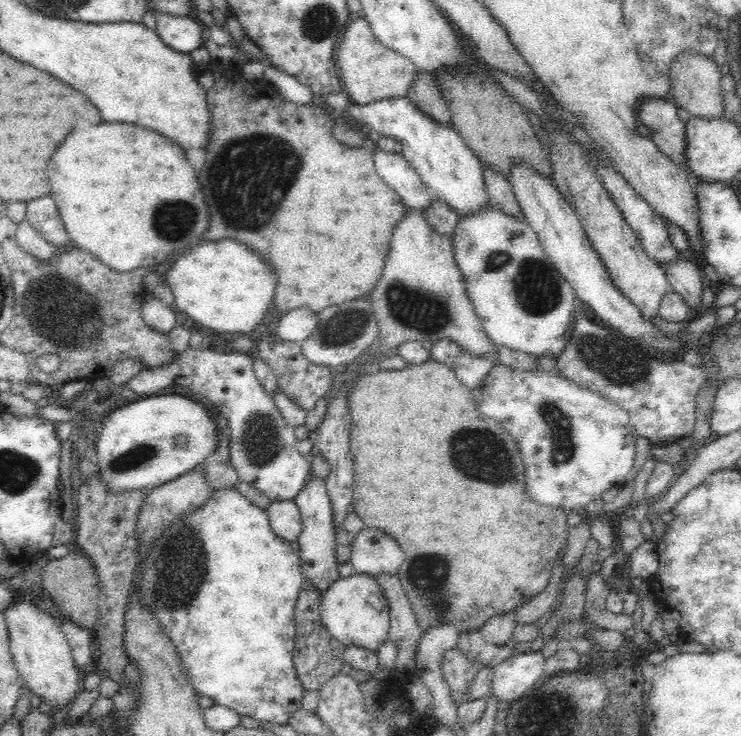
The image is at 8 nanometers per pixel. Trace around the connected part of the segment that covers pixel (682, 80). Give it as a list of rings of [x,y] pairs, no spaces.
[[[681,53],[672,62],[669,74],[669,99],[677,106],[684,108],[691,117],[710,119],[723,118],[724,106],[721,95],[721,73],[713,59],[699,57],[694,53]]]

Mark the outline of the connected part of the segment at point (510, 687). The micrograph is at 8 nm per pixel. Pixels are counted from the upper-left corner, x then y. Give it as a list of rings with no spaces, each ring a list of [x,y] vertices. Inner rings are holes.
[[[542,651],[518,652],[517,655],[494,666],[490,693],[506,701],[518,700],[545,677],[547,658]]]

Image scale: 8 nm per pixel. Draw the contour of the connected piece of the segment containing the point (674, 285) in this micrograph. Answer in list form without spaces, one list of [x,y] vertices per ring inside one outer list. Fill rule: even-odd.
[[[670,260],[662,267],[669,291],[676,292],[688,301],[690,308],[698,304],[702,292],[702,270],[688,260]]]

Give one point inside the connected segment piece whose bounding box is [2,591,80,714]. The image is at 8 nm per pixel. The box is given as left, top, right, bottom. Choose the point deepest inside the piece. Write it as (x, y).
(41, 652)

